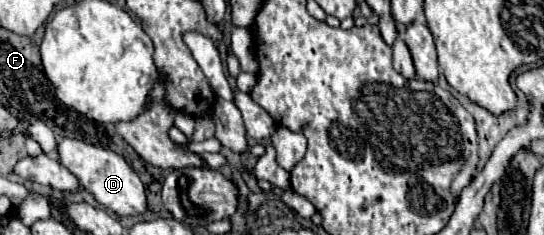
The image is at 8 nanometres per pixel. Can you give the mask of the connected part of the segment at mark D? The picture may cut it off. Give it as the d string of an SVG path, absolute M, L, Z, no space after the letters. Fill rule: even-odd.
M69 137L59 139L57 155L59 155L59 163L63 167L67 167L79 179L79 183L87 191L91 191L93 197L107 209L115 211L117 215L139 215L145 211L145 207L147 207L145 187L143 187L139 175L129 167L129 163L121 155L117 155L109 149L79 141L79 139L69 139Z

